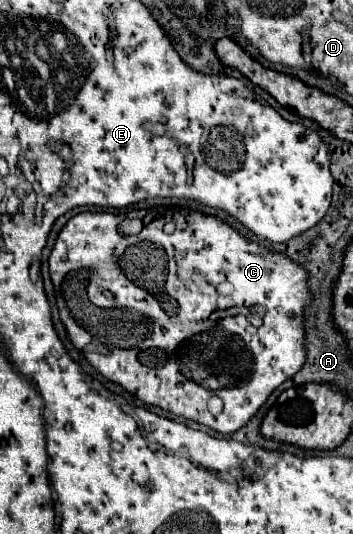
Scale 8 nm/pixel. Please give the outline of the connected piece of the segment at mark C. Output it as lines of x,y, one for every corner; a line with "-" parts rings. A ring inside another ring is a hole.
190,210
186,216
172,216
176,220
176,232
174,234
164,234
164,224
170,220
170,214
164,212
156,212
156,216
152,220
144,222
144,228
140,234
136,236
122,236
118,232
118,224
122,222
122,214
110,214
110,212
82,212
76,214
74,218
70,218
66,222
66,226
62,228
62,232
58,234
58,240
54,244
54,252
50,254
50,278
54,282
56,288
56,304
60,310
60,318
66,326
66,332
72,340
72,344
84,354
84,358
108,380
120,384
122,388
126,388
130,394
136,394
144,404
154,404
160,406
166,412
172,412
176,416
184,416
188,420
200,422
216,432
222,434
232,434
236,430
240,430
242,426
248,424
248,420
258,412
258,408
266,402
266,398
272,394
272,390
276,390
280,384
284,384
288,378
292,378
302,364
306,362
306,334
304,334
304,310
310,304
310,290
308,290
308,272
292,262
286,254
280,252
268,252
264,246
246,240
238,230
234,230
232,226
228,226
224,220
210,216
210,214
202,214
198,210
-
222,282
230,282
234,292
230,296
220,296
218,294
218,286
-
170,296
176,304
168,304
-
260,304
264,306
264,316
262,316
262,326
256,328
248,322
248,318
240,312
240,310
250,310
248,306
-
212,396
220,396
224,400
224,410
222,414
218,414
216,418
208,412
208,398

